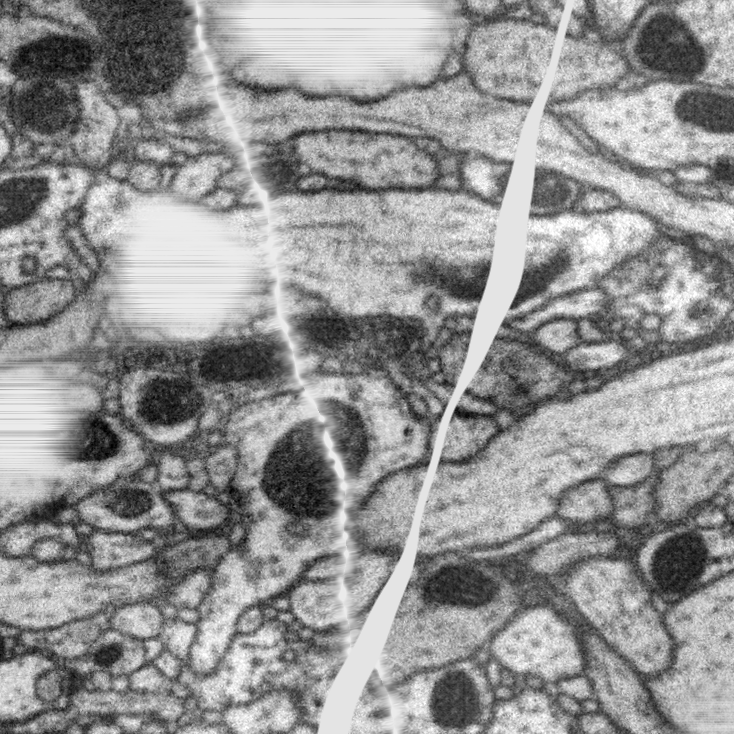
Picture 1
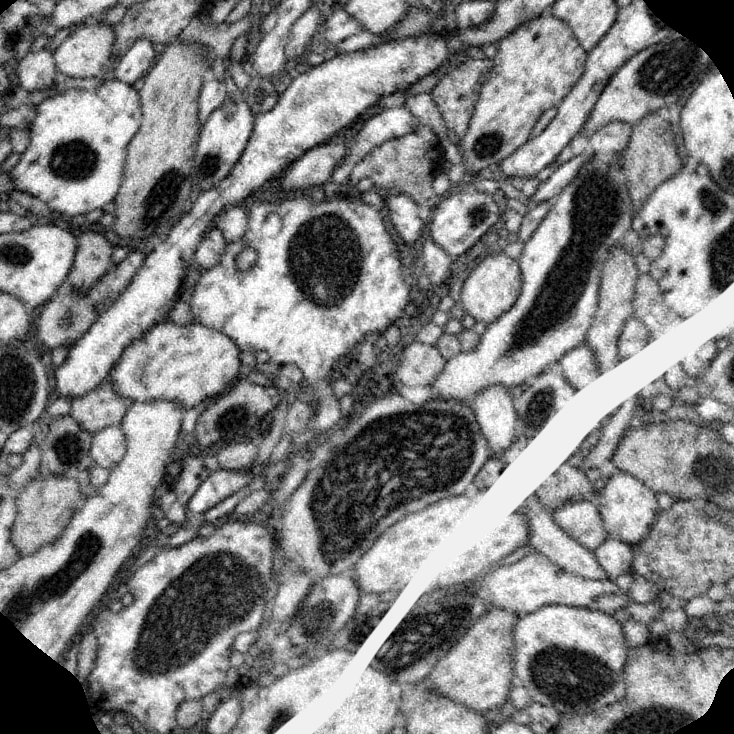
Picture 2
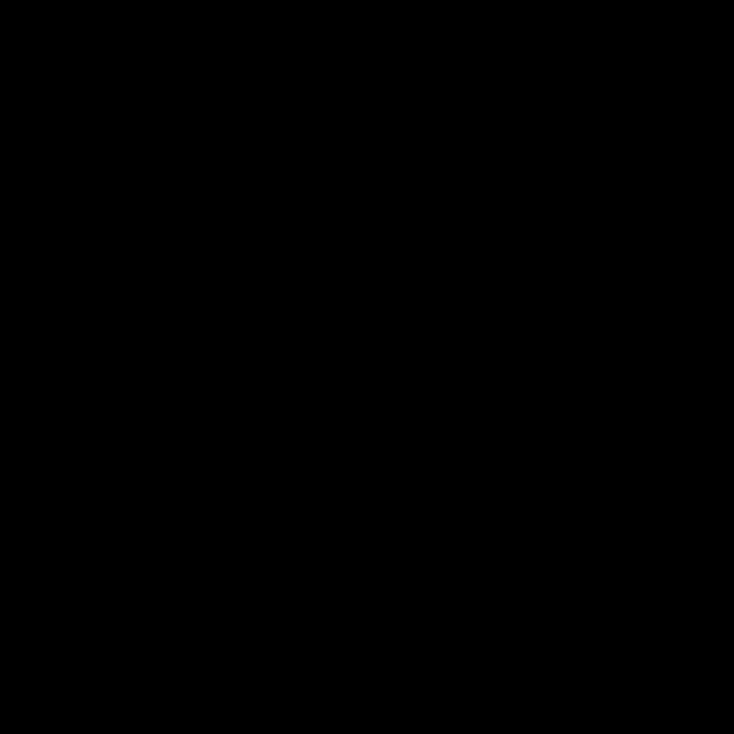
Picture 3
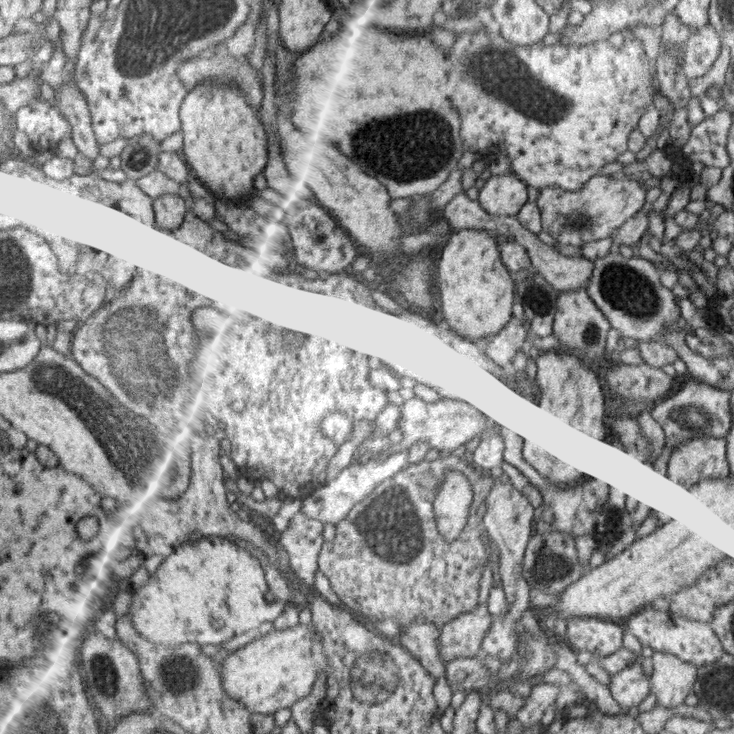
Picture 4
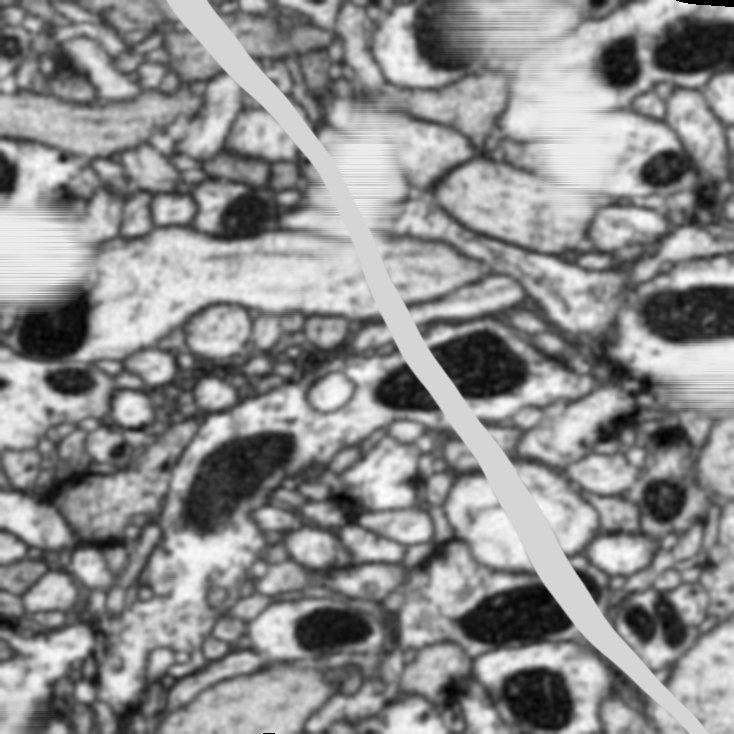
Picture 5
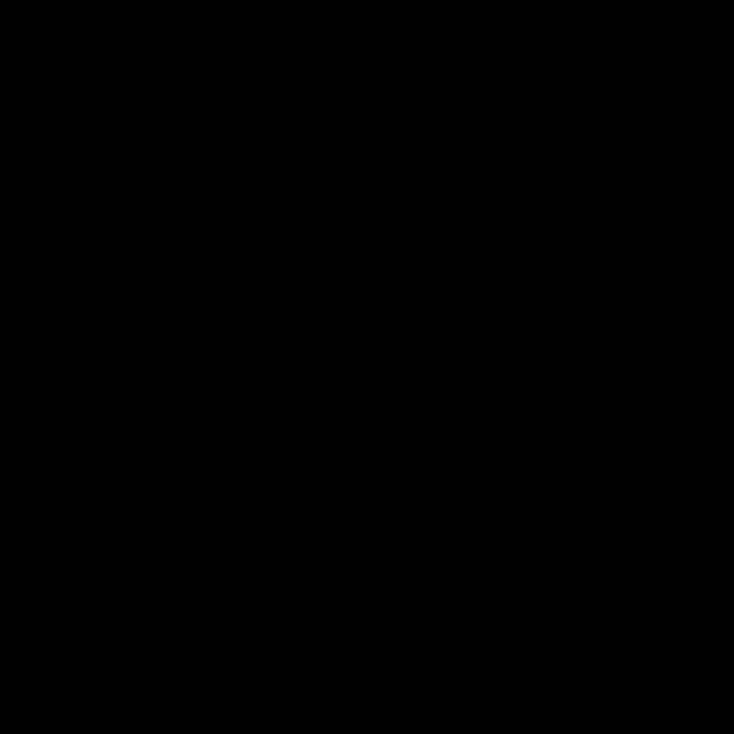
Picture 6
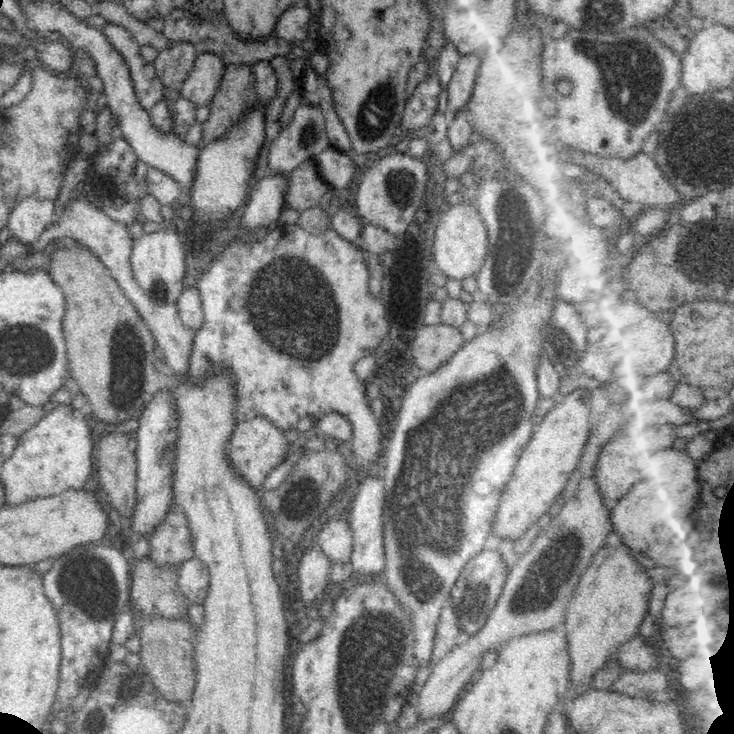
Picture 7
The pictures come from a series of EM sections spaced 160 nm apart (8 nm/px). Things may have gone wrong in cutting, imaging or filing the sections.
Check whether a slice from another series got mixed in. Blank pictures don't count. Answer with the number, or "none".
4

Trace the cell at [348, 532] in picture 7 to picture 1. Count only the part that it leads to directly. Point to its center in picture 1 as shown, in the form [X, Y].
[561, 335]

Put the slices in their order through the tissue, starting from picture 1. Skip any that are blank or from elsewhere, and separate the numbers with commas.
1, 7, 2, 5

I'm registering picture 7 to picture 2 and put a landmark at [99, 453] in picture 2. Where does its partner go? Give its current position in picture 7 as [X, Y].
[192, 590]

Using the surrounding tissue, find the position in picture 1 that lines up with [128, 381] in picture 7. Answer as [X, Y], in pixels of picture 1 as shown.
[456, 591]

